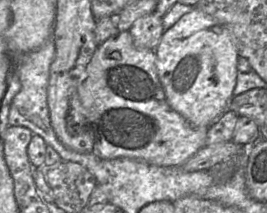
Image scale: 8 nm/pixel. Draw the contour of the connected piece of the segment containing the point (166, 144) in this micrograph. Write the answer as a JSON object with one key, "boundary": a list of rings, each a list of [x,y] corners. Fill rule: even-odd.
{"boundary":[[[129,30],[108,38],[97,47],[83,80],[70,97],[66,125],[71,134],[82,133],[90,126],[94,131],[93,152],[102,159],[129,158],[162,167],[182,166],[206,146],[209,129],[191,124],[169,106],[158,76],[155,50],[137,48]]]}

